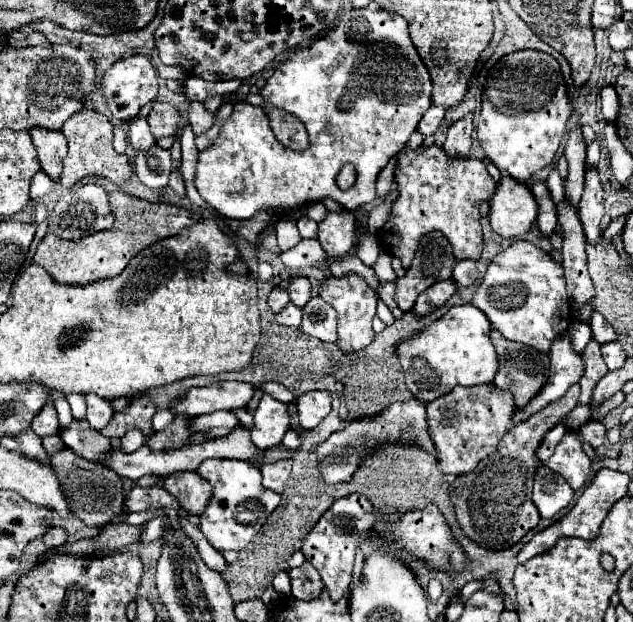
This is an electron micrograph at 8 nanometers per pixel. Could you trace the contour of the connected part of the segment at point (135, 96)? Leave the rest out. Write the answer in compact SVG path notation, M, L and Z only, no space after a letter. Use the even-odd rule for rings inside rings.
M130 55L116 61L102 77L102 93L106 107L116 119L132 119L140 107L152 103L158 95L158 75L146 55Z

